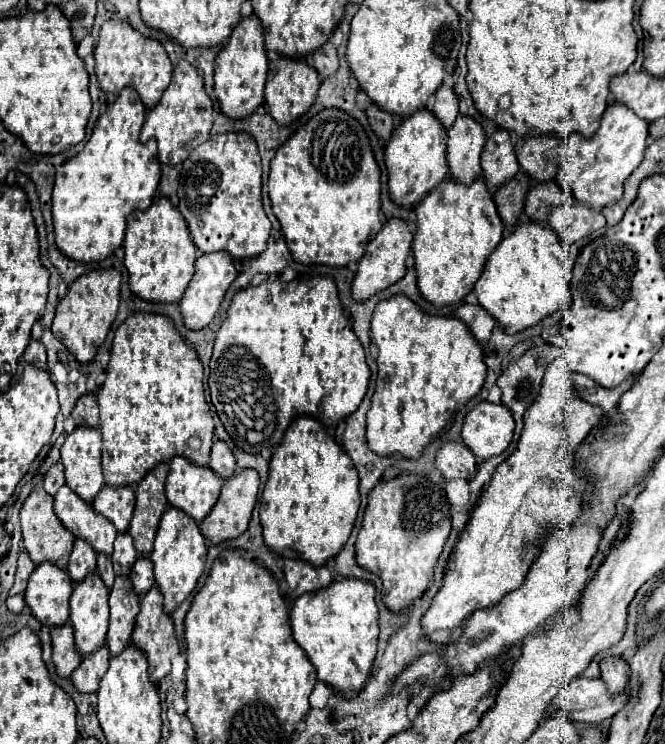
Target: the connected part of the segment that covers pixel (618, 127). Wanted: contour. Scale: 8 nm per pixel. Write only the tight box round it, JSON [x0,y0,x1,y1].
[556,103,648,209]

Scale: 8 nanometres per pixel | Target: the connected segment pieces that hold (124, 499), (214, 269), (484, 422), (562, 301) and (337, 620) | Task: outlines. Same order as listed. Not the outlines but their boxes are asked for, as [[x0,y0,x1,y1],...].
[[92,485,134,531],[180,251,238,329],[462,401,514,459],[474,221,575,333],[290,577,378,693]]

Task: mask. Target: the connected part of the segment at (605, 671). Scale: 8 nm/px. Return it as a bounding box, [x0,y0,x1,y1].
[600,659,630,695]

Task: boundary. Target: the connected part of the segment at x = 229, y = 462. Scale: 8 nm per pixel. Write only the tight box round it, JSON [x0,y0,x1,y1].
[208,439,236,479]

